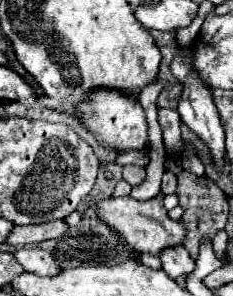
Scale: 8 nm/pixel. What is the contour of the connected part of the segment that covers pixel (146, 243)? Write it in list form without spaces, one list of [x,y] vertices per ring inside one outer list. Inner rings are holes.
[[[162,192],[146,202],[134,200],[130,196],[106,198],[106,200],[98,202],[98,214],[100,214],[102,222],[106,222],[110,228],[114,228],[122,236],[122,240],[126,240],[126,244],[140,254],[160,256],[162,250],[166,250],[166,248],[182,246],[182,240],[186,238],[186,226],[182,224],[182,220],[172,220],[168,216],[168,212],[164,208]]]

